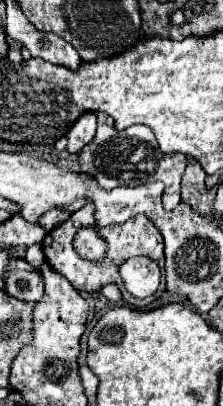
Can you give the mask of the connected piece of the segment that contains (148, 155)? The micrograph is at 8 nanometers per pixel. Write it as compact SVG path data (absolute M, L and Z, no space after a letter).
M97 112L97 134L79 154L81 172L93 176L101 188L113 190L119 186L139 186L145 182L163 182L163 206L165 210L173 210L181 198L179 198L179 184L185 170L185 154L163 154L159 150L159 144L153 136L153 132L147 126L131 126L127 130L117 130L113 126L111 116L105 116L103 112Z

